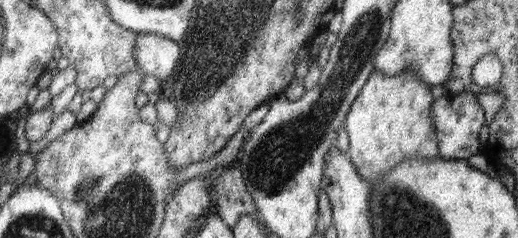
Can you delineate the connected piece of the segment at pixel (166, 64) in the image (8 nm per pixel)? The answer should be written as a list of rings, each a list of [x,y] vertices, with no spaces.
[[[138,33],[134,55],[139,68],[157,79],[165,80],[177,72],[181,62],[181,45],[166,36]]]

